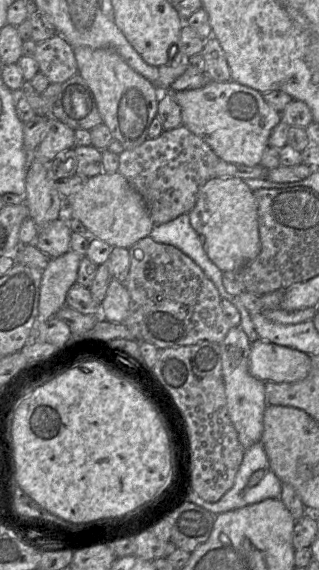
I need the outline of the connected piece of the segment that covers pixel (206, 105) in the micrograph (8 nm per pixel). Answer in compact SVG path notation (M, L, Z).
M230 80L227 82L210 81L198 89L170 93L181 108L182 125L206 142L219 159L249 167L260 164L262 154L268 147L270 133L281 121L281 115L266 103L259 91Z

